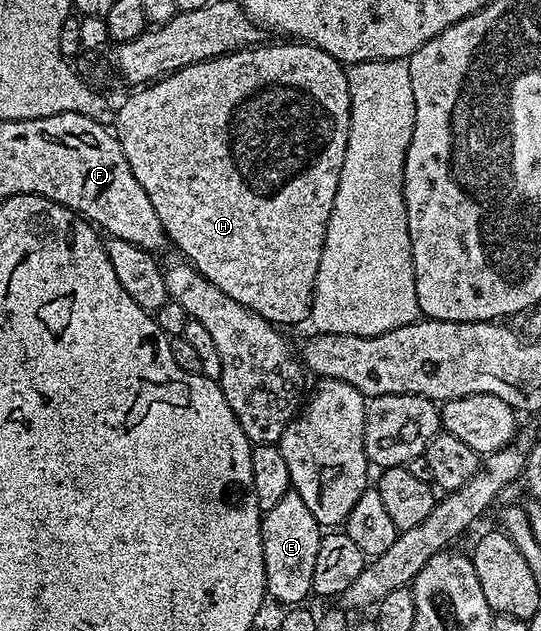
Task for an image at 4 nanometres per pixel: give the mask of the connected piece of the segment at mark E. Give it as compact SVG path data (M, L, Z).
M289 490L273 509L262 512L261 553L265 557L265 581L267 594L283 605L299 605L306 595L312 594L313 564L317 562L317 549L321 538L321 526L313 513L295 490Z

